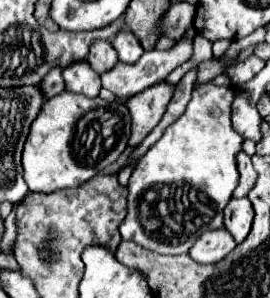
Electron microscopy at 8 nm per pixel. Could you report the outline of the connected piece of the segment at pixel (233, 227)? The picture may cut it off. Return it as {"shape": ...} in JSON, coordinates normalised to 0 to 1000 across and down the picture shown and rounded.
{"shape":[[[859,664],[830,705],[830,758],[867,792],[867,805],[889,819],[933,758],[941,705],[919,664]]]}

